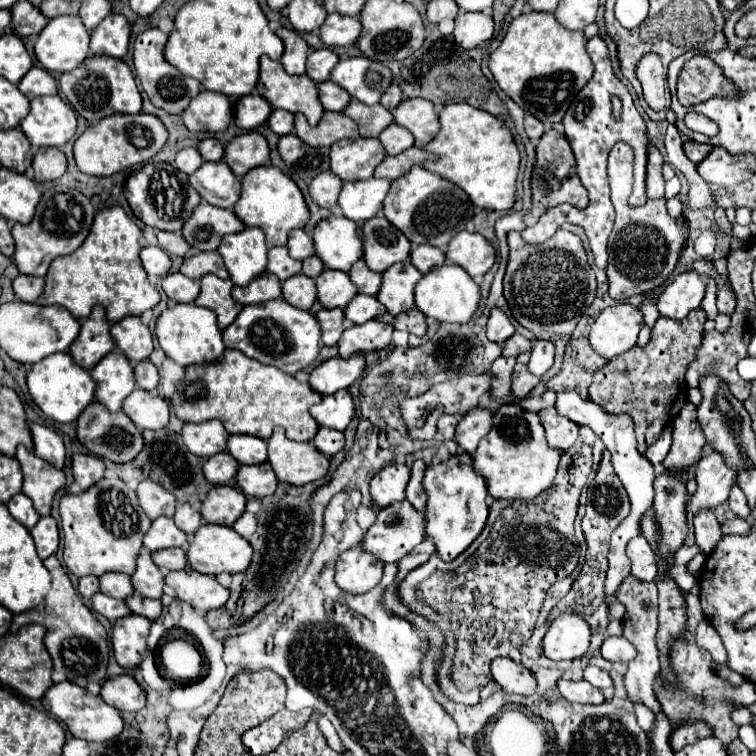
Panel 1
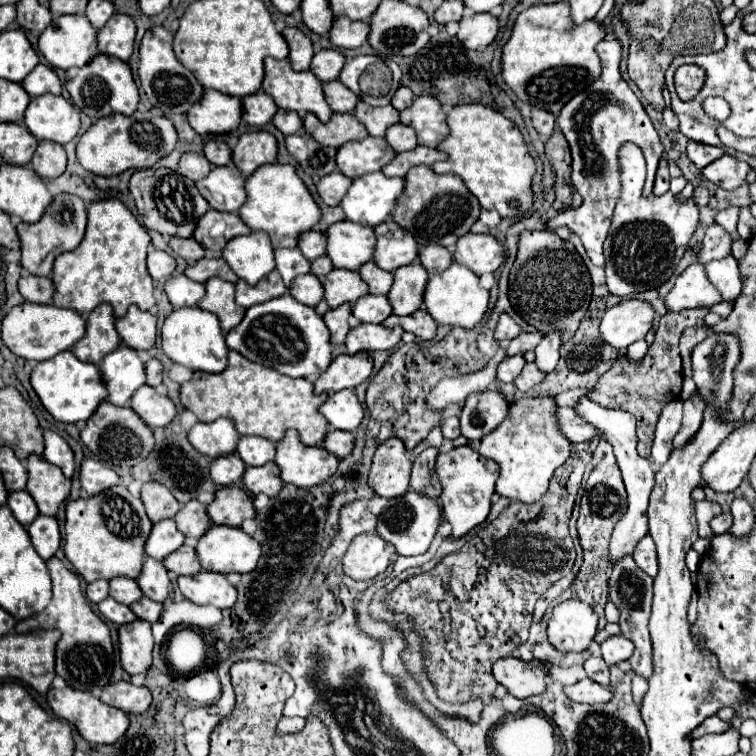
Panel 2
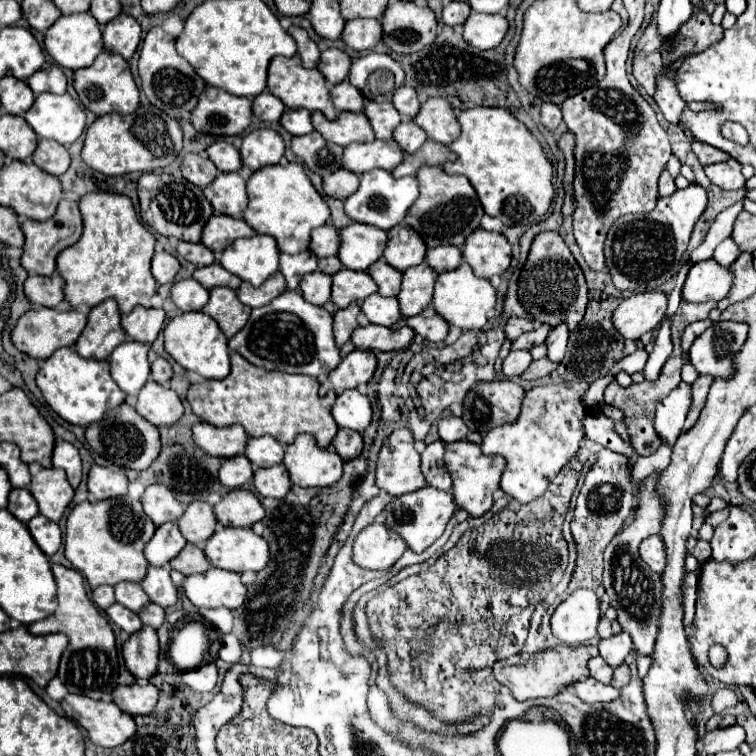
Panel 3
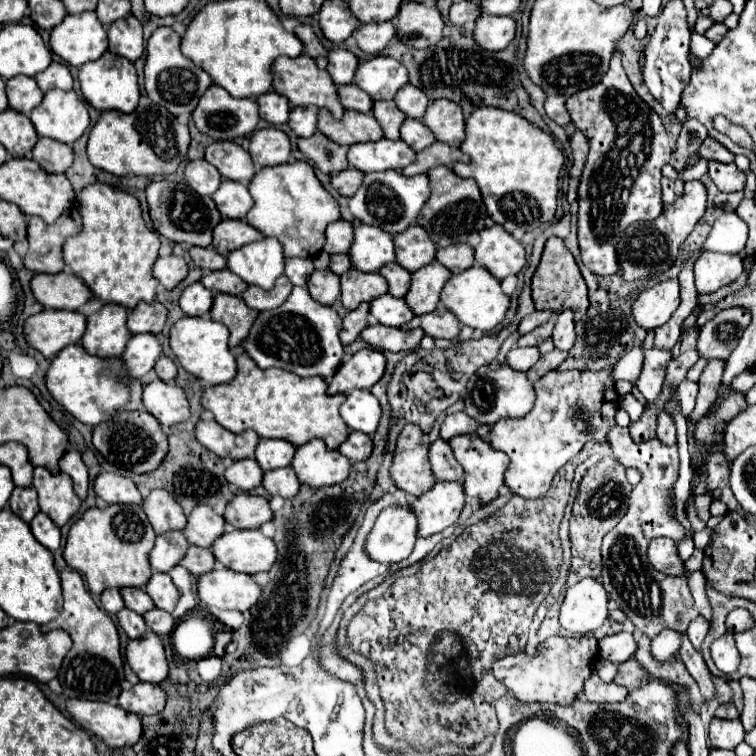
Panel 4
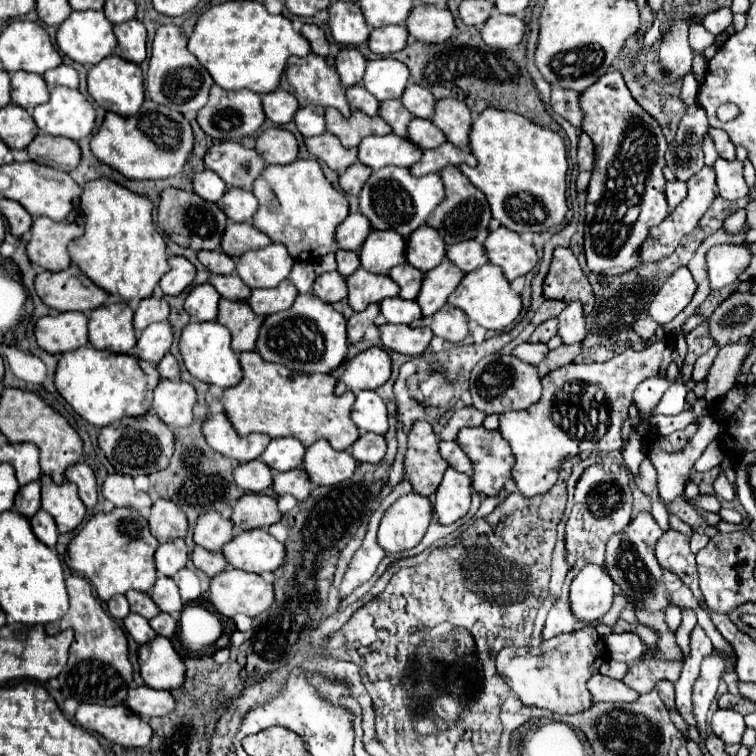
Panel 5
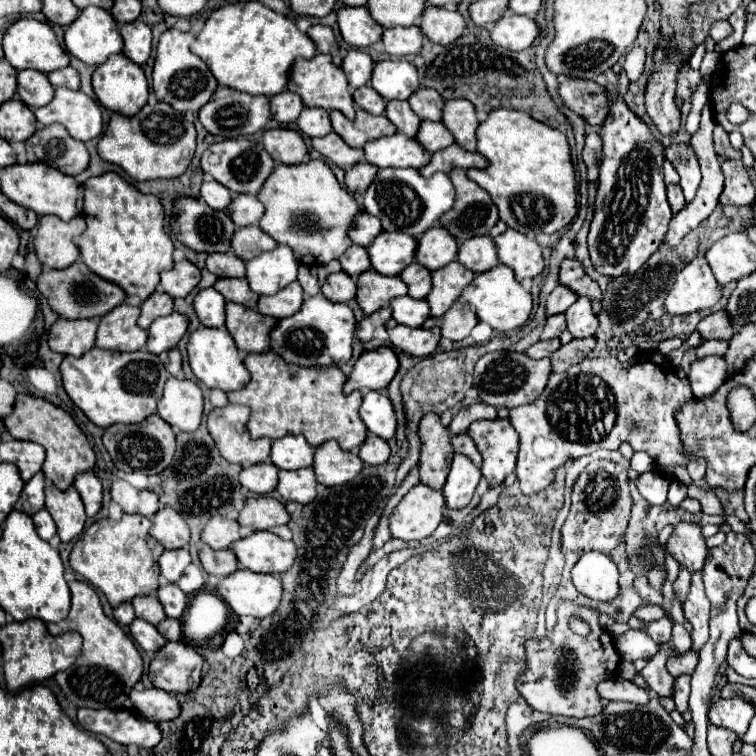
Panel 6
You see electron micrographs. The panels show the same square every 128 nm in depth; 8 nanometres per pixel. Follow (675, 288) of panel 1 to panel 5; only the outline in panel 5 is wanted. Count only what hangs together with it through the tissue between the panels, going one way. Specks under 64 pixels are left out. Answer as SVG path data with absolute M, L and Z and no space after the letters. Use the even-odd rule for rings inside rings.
M720 244L710 248L708 256L708 278L714 290L734 284L738 276L748 268L752 260L752 252L742 244Z

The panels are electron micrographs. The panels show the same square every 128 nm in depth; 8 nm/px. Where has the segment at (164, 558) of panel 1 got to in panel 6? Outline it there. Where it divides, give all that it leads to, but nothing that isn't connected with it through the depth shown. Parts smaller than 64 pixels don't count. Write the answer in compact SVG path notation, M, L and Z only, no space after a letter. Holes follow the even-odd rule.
M204 544L200 548L200 562L210 576L218 576L218 578L230 576L232 572L238 570L238 560L236 560L236 554L232 552L232 548L212 550L212 548L208 548L208 544Z

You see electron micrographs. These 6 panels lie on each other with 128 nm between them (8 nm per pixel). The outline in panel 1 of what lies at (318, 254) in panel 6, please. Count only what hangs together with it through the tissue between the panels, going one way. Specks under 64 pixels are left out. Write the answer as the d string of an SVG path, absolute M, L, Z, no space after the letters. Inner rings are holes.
M276 166L252 168L242 178L242 196L236 202L234 212L246 226L256 226L256 228L264 230L268 248L284 246L290 230L304 228L306 222L310 220L310 210L304 202L304 196L300 192L300 188L296 186L296 182L290 176L286 176Z

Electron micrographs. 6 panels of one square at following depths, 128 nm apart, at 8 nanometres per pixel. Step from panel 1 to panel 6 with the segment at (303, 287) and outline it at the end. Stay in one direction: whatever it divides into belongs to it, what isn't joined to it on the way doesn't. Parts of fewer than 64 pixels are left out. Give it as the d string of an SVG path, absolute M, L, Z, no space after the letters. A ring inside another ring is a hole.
M334 272L322 284L322 294L332 302L348 302L356 296L356 282L346 272Z

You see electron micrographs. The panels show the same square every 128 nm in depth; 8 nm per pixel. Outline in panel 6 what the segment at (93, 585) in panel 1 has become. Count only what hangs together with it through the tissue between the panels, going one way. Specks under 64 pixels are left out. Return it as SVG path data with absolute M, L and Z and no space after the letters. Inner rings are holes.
M124 602L124 604L120 604L120 606L114 610L114 618L116 618L116 622L118 622L120 626L128 628L128 626L134 622L134 618L136 618L132 604L130 604L130 602Z

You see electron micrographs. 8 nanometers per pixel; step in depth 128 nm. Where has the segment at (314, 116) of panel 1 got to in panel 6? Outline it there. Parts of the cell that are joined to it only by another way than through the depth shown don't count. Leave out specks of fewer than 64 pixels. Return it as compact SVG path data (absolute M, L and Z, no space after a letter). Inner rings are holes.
M316 54L310 60L298 58L292 66L290 72L290 84L294 84L296 92L300 94L302 102L307 107L324 108L324 110L340 110L348 120L354 120L356 110L354 110L354 100L352 100L352 92L348 88L346 76L344 72L332 64L332 56L324 56L324 54Z

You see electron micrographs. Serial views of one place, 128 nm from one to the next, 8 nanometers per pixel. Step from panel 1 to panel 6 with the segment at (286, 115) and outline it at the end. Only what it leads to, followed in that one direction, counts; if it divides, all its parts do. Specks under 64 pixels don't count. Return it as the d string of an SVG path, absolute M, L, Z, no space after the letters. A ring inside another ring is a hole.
M304 108L298 118L298 126L310 138L326 136L332 132L330 116L328 116L328 112L324 112L324 108Z

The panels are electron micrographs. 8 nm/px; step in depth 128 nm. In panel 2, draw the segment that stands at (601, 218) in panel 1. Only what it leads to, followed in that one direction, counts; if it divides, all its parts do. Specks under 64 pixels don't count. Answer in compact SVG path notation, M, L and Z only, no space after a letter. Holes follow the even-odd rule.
M602 40L596 46L596 52L602 60L602 74L592 84L588 92L576 94L558 114L558 126L562 128L570 150L572 150L572 184L582 196L582 206L564 210L548 222L548 230L558 226L568 226L584 244L586 254L592 264L604 266L602 242L608 234L612 222L616 200L620 200L620 162L618 150L624 142L632 142L640 146L646 164L648 178L644 184L644 194L652 194L654 176L658 170L658 162L664 156L664 146L660 136L648 118L642 102L636 98L632 88L620 76L620 60L622 60L622 42L620 40Z

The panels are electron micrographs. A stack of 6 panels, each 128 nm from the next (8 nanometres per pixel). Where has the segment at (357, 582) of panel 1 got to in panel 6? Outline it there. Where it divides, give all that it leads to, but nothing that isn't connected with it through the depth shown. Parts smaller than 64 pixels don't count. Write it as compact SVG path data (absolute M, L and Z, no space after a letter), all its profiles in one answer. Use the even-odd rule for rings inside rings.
M424 484L414 486L390 518L392 536L402 540L422 540L430 536L442 522L444 506L442 490L426 488Z

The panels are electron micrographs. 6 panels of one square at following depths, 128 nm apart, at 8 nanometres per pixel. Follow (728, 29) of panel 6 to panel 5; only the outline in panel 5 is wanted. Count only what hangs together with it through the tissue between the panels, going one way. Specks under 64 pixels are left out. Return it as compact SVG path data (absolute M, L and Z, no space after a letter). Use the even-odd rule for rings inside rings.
M720 8L716 12L710 12L702 20L702 24L704 24L706 30L710 30L714 36L718 36L732 24L732 12L730 12L730 8Z

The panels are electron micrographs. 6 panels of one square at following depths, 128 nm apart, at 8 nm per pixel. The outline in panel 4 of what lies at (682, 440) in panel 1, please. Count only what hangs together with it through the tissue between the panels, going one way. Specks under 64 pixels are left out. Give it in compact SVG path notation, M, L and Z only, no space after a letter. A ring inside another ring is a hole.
M710 360L706 370L702 372L702 376L698 380L700 392L698 392L698 398L696 398L696 408L690 414L692 420L700 420L708 412L708 408L716 402L718 390L720 390L720 384L722 384L724 364L726 364L724 360Z

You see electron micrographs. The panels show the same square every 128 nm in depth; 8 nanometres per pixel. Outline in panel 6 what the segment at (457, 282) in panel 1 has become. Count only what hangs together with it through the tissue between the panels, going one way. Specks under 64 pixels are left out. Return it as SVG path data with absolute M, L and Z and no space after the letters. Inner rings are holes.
M498 264L488 272L476 274L474 280L464 288L462 300L466 300L474 308L476 316L482 322L488 322L496 332L518 330L530 320L532 314L532 294L526 292L520 282L516 282L512 268L504 264Z

